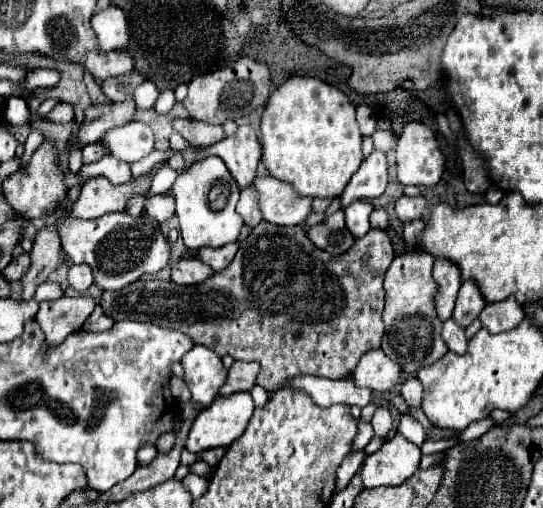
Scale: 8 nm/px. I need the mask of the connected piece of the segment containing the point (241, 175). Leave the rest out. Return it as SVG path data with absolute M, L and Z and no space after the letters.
M240 125L238 133L232 137L226 137L224 141L212 145L207 150L197 152L195 148L181 151L186 166L189 167L196 161L200 161L210 155L218 155L226 167L230 169L232 177L238 181L240 189L248 187L252 179L256 177L256 167L260 161L260 139L258 133L250 125Z

